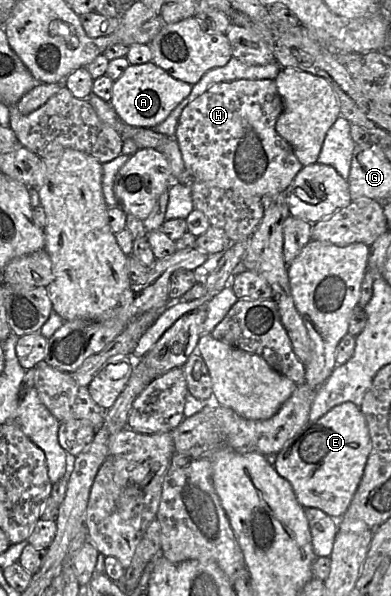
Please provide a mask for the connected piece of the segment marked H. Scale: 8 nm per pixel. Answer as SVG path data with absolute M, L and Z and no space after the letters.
M240 79L211 85L183 109L176 127L174 139L184 161L187 179L264 199L285 192L303 165L290 144L275 130L276 120L282 111L282 99L274 80Z

